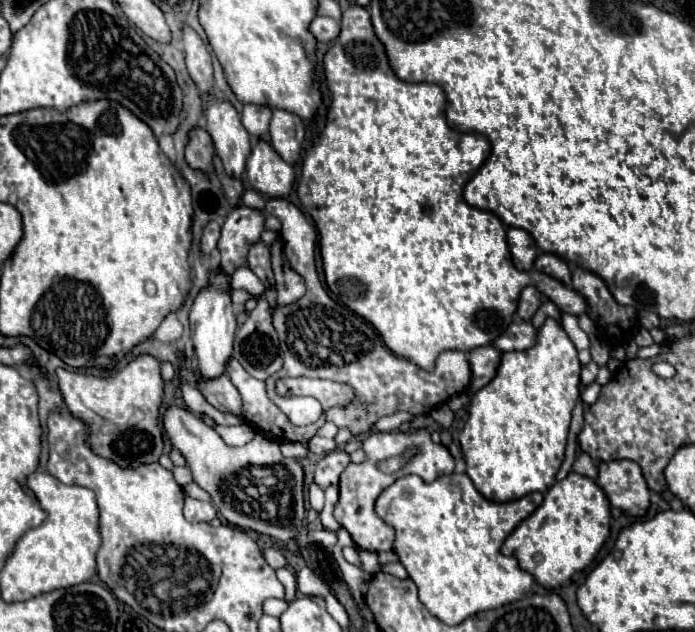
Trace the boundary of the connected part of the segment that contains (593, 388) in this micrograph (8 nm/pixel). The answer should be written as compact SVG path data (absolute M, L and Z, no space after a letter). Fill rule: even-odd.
M590 382L590 384L586 384L586 386L582 388L582 400L584 400L588 406L596 402L598 394L600 394L600 384L598 384L598 382Z

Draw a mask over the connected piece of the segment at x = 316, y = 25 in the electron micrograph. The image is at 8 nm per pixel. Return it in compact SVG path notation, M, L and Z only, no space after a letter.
M316 16L310 22L310 32L318 42L332 42L340 34L340 24L328 16Z

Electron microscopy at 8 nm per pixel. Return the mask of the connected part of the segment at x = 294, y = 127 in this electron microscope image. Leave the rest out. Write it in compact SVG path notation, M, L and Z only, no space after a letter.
M274 110L270 122L270 144L282 156L284 162L294 164L304 142L306 124L300 116L284 110Z

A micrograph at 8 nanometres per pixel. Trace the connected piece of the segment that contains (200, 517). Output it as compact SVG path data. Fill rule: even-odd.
M186 498L184 504L184 516L190 522L210 522L214 516L214 506L210 502L202 502L202 500L194 500L194 498Z

